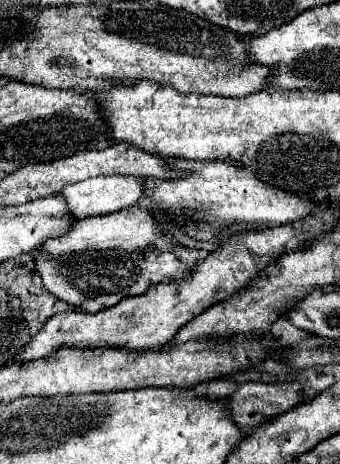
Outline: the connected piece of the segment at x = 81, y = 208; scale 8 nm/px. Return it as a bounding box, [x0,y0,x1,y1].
[60,176,146,220]

